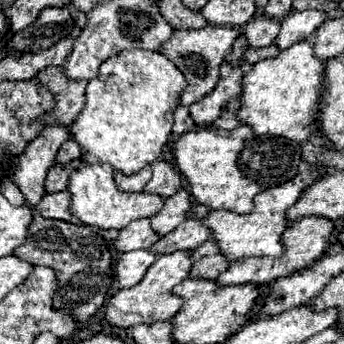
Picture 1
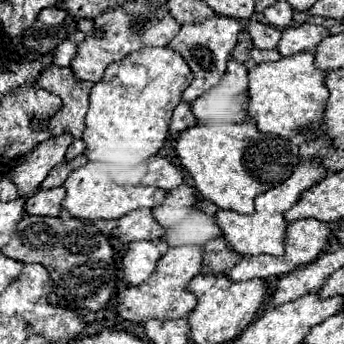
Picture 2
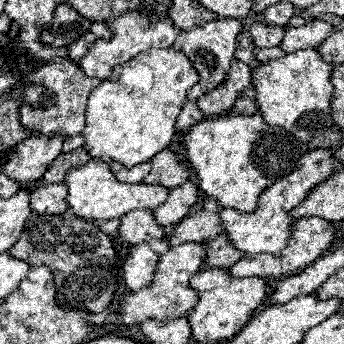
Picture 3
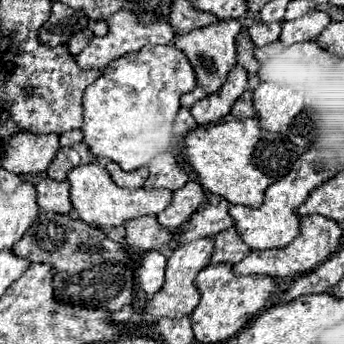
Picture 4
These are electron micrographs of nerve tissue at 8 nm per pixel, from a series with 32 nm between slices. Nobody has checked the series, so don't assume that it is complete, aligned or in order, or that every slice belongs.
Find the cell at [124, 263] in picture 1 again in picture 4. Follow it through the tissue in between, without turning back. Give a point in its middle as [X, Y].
[152, 275]

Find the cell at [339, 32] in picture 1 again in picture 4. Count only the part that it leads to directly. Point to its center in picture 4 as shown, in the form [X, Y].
[343, 37]

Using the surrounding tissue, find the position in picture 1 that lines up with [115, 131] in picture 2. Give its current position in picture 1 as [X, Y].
[117, 130]

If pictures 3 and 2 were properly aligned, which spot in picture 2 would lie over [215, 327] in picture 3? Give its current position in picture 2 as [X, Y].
[219, 329]

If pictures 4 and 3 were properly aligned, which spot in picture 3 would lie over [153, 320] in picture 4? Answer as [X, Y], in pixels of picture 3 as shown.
[138, 318]

